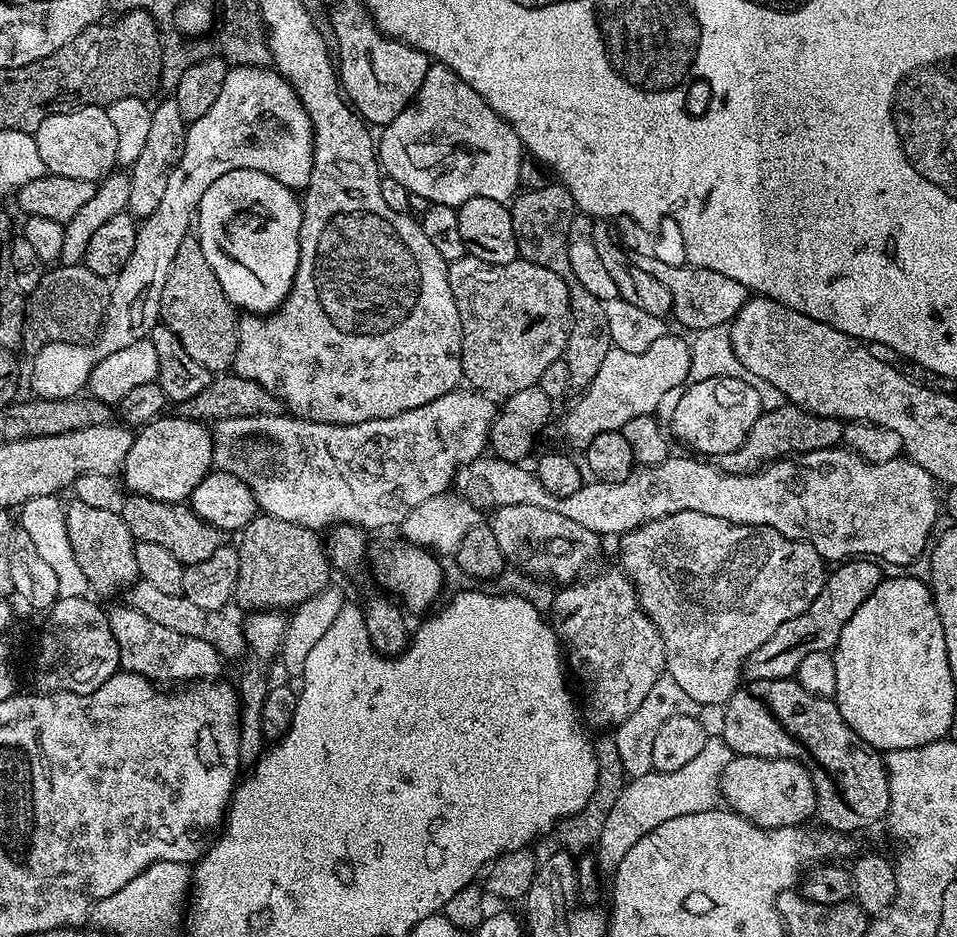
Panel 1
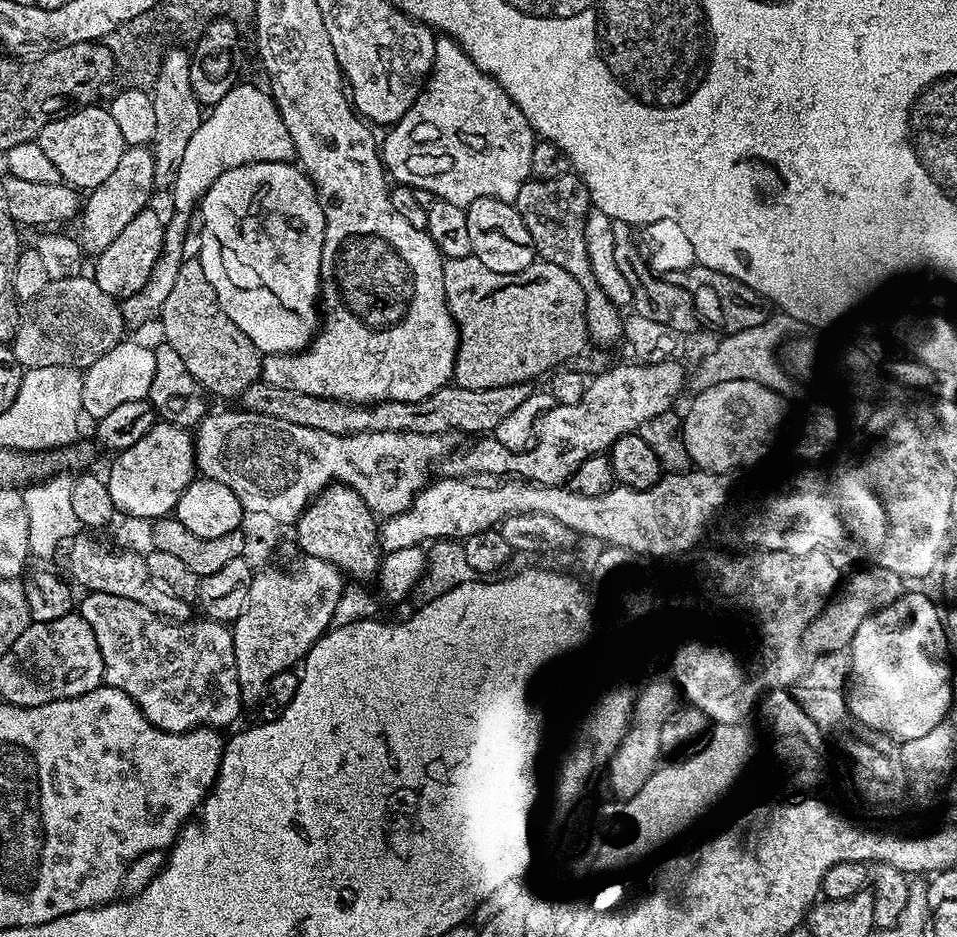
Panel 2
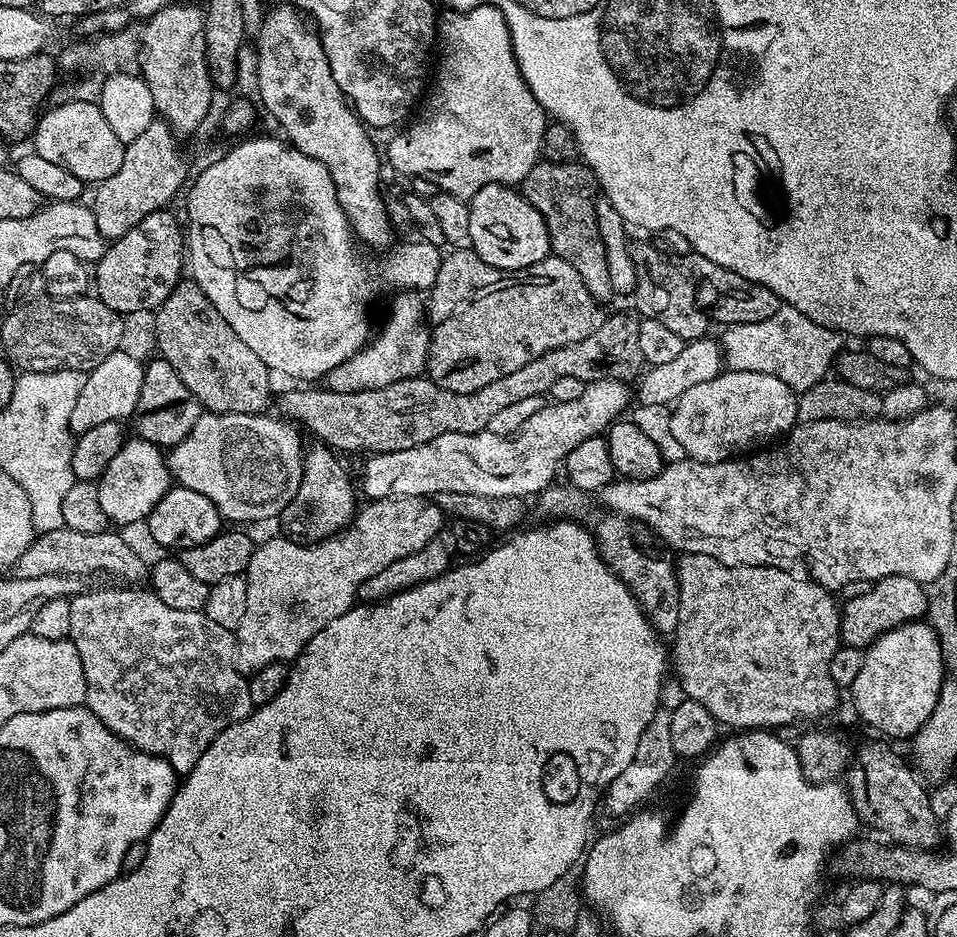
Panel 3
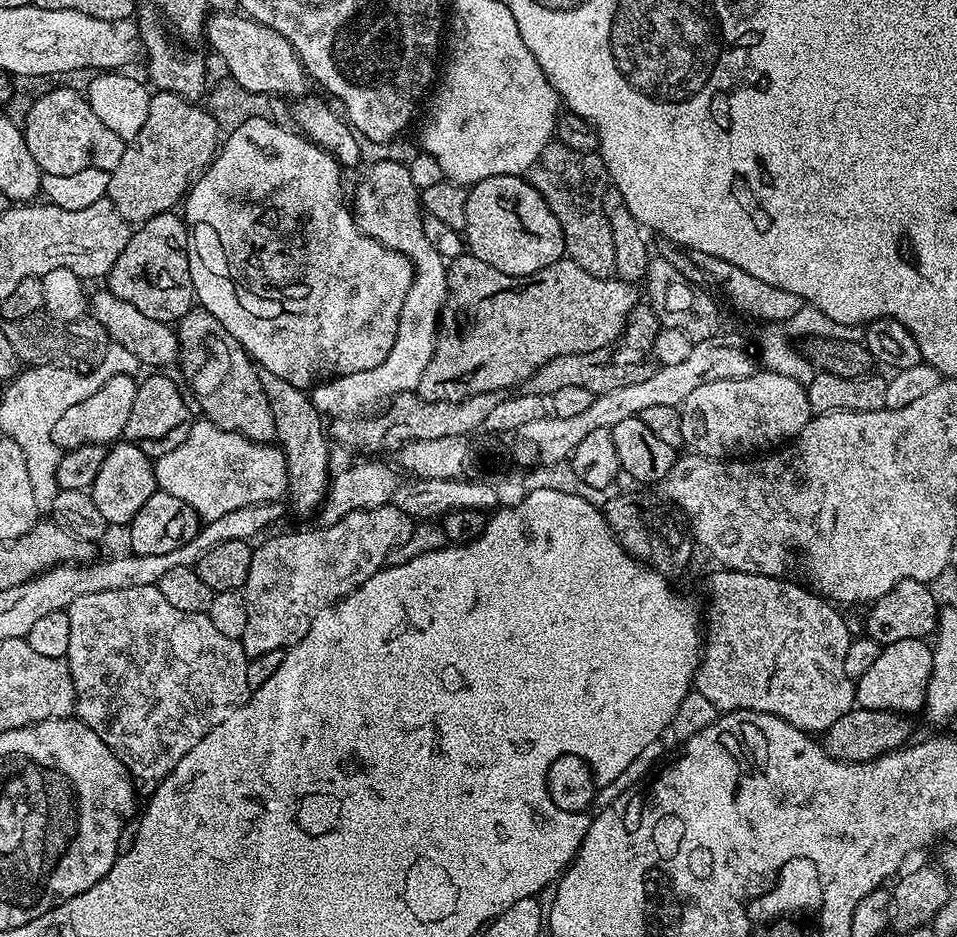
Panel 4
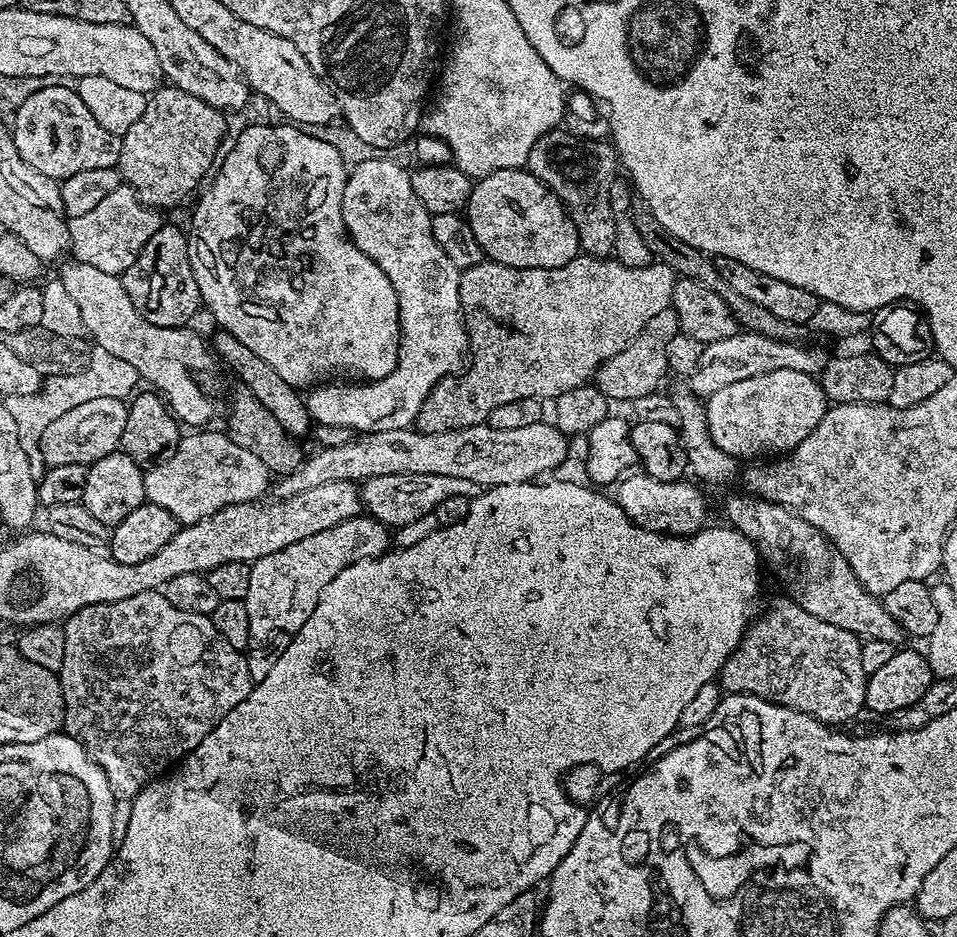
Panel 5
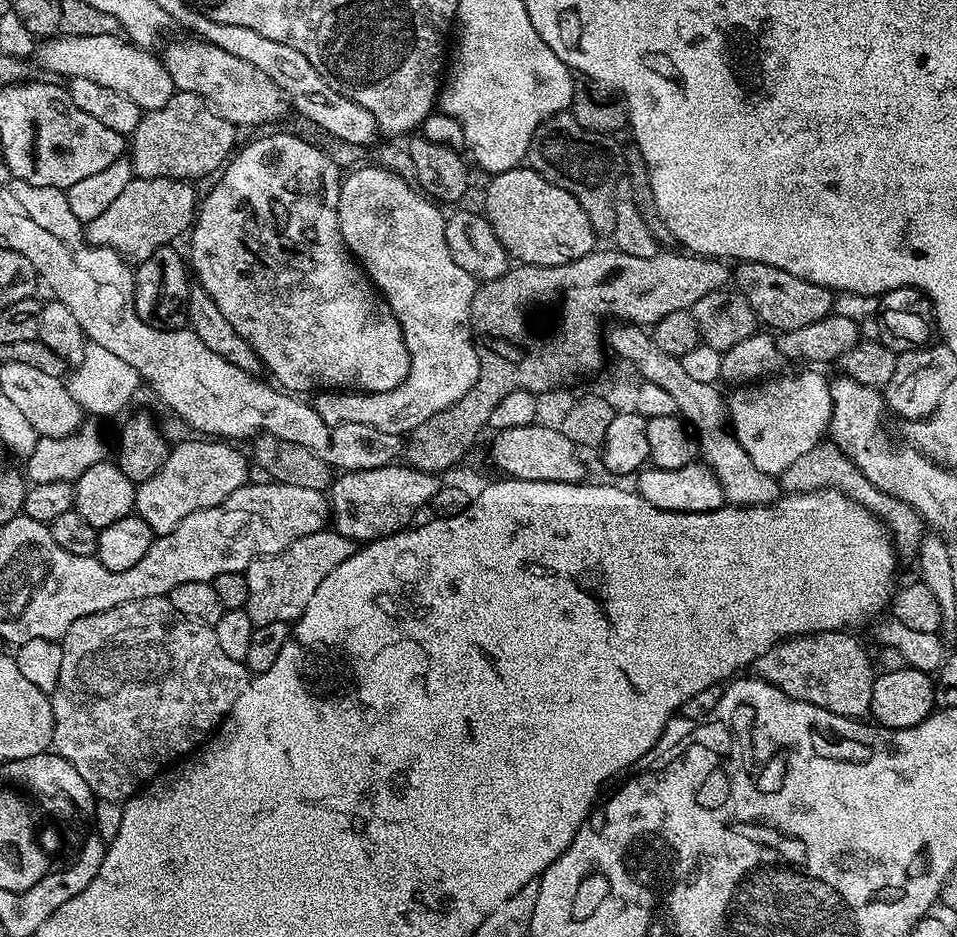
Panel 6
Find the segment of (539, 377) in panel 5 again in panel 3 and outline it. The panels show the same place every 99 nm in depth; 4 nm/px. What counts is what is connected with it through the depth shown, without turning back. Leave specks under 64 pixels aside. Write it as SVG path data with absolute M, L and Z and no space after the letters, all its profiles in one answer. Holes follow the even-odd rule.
M449 251L441 259L438 278L430 289L429 296L432 297L427 297L426 300L426 320L430 325L426 376L442 390L450 390L454 394L470 394L474 390L482 390L482 386L490 386L490 382L496 381L497 378L503 378L503 376L511 374L514 370L522 370L522 366L526 366L526 362L534 362L534 358L542 358L542 354L546 354L550 350L558 350L558 346L570 346L570 342L582 342L582 338L594 334L594 330L598 330L598 326L602 326L606 315L605 309L600 309L603 307L586 290L582 278L578 278L578 270L574 270L574 266L570 266L570 262L551 254L542 262L538 262L529 268L523 268L517 272L503 272L486 262L482 262L482 258L478 258L478 254L474 251Z

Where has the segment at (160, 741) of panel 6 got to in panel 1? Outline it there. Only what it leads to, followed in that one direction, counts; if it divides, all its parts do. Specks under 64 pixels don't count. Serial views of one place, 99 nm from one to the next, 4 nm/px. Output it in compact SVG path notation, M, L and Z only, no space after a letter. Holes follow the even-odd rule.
M131 606L112 609L109 607L106 615L110 630L118 642L120 668L123 671L145 676L147 680L160 686L208 682L219 677L216 675L220 672L222 657L218 654L218 650L214 650L214 646L202 642L202 638L190 638L187 634L177 634L175 630L169 630L166 626L158 626L158 622L150 622L146 614Z

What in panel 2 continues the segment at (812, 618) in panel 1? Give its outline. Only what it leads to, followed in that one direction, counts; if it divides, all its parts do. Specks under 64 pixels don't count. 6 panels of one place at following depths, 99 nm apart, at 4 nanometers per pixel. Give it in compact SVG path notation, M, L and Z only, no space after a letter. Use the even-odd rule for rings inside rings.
M861 567L848 581L841 583L835 589L834 595L827 602L816 618L810 621L804 629L803 651L808 654L843 652L851 645L854 634L858 634L858 626L866 622L878 610L890 606L906 591L906 581L903 576L894 574L894 570L885 568Z

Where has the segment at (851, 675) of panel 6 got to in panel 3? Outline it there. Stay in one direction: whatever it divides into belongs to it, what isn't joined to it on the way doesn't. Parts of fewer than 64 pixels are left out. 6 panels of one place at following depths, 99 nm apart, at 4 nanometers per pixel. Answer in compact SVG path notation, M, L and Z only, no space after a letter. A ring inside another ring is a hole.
M698 555L696 557L683 557L677 563L677 576L679 578L679 610L678 626L672 637L675 644L672 650L672 662L674 672L678 674L678 680L689 700L697 700L709 710L710 714L719 725L732 727L732 730L774 730L778 726L784 726L804 718L816 718L824 716L836 704L838 687L829 674L829 664L832 655L838 649L838 637L840 635L840 614L842 611L839 603L832 601L833 593L829 589L821 587L815 580L800 580L786 568L774 568L770 566L744 566L728 567L718 563L709 556Z

